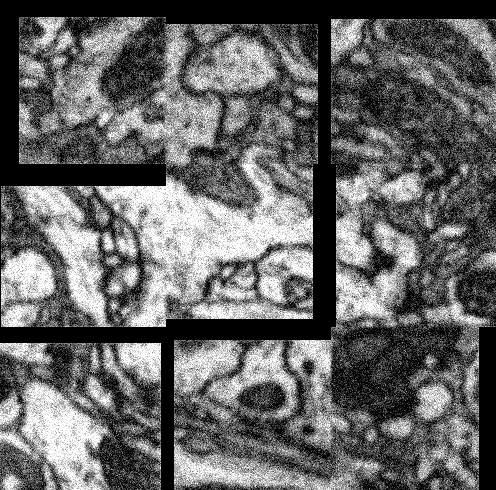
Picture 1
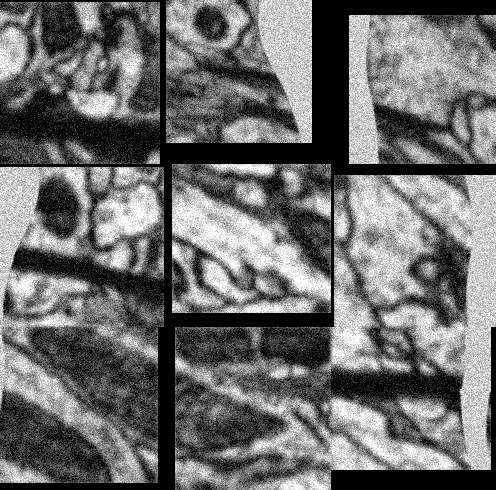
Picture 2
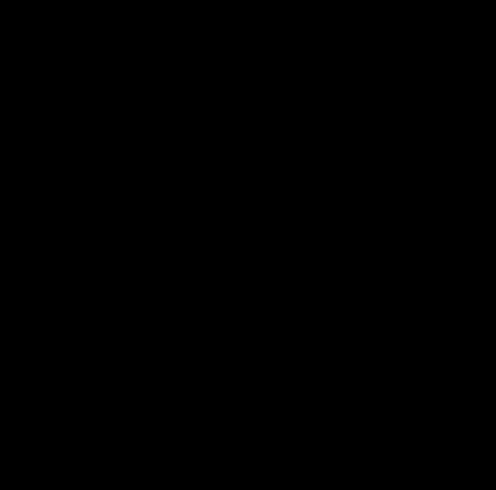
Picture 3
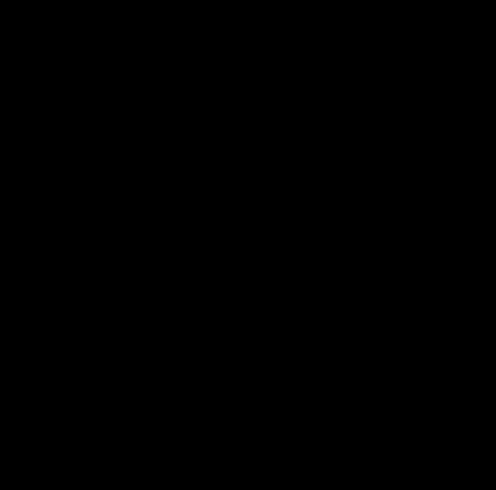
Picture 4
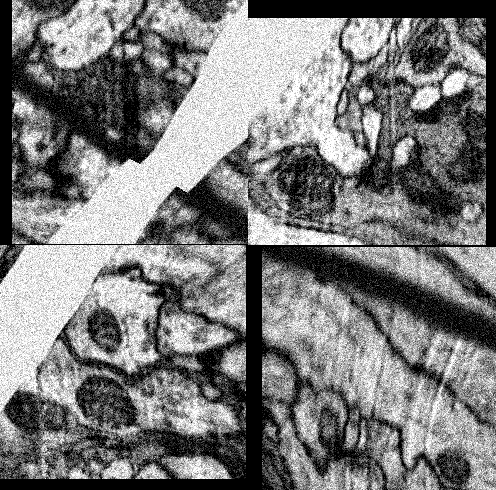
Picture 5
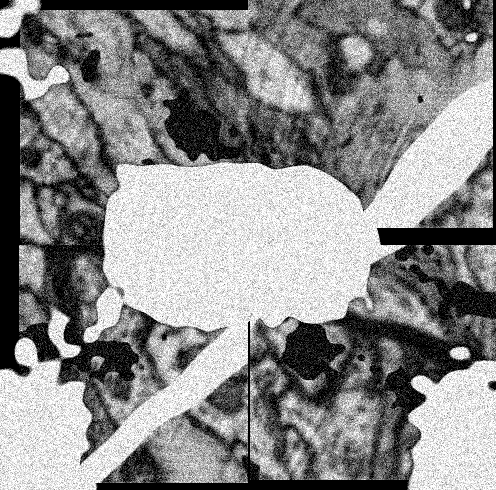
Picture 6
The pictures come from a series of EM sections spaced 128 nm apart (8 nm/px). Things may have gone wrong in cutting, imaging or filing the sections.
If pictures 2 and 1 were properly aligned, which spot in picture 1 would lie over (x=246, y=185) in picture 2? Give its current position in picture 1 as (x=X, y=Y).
(x=421, y=236)

